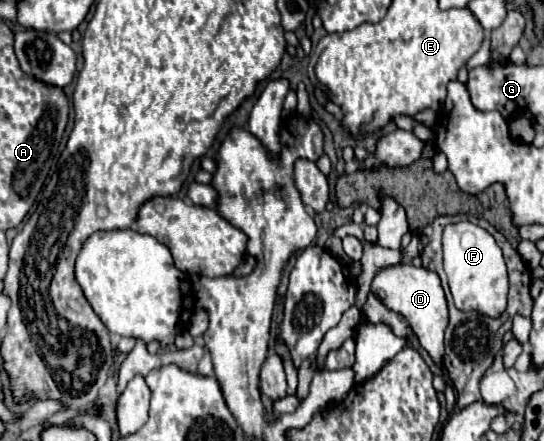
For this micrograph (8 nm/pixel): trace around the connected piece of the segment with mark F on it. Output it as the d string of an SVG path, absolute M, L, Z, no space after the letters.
M471 222L449 224L443 232L443 262L449 278L449 288L455 306L463 312L479 312L489 318L499 318L507 308L509 280L507 268L495 238Z

